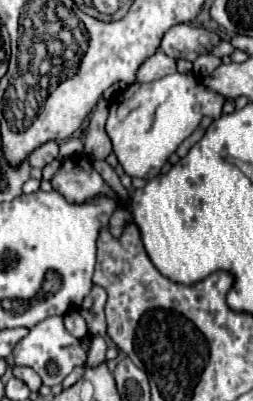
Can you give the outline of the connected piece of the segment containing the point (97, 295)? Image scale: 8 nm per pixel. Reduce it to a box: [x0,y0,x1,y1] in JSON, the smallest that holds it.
[78,286,106,336]

